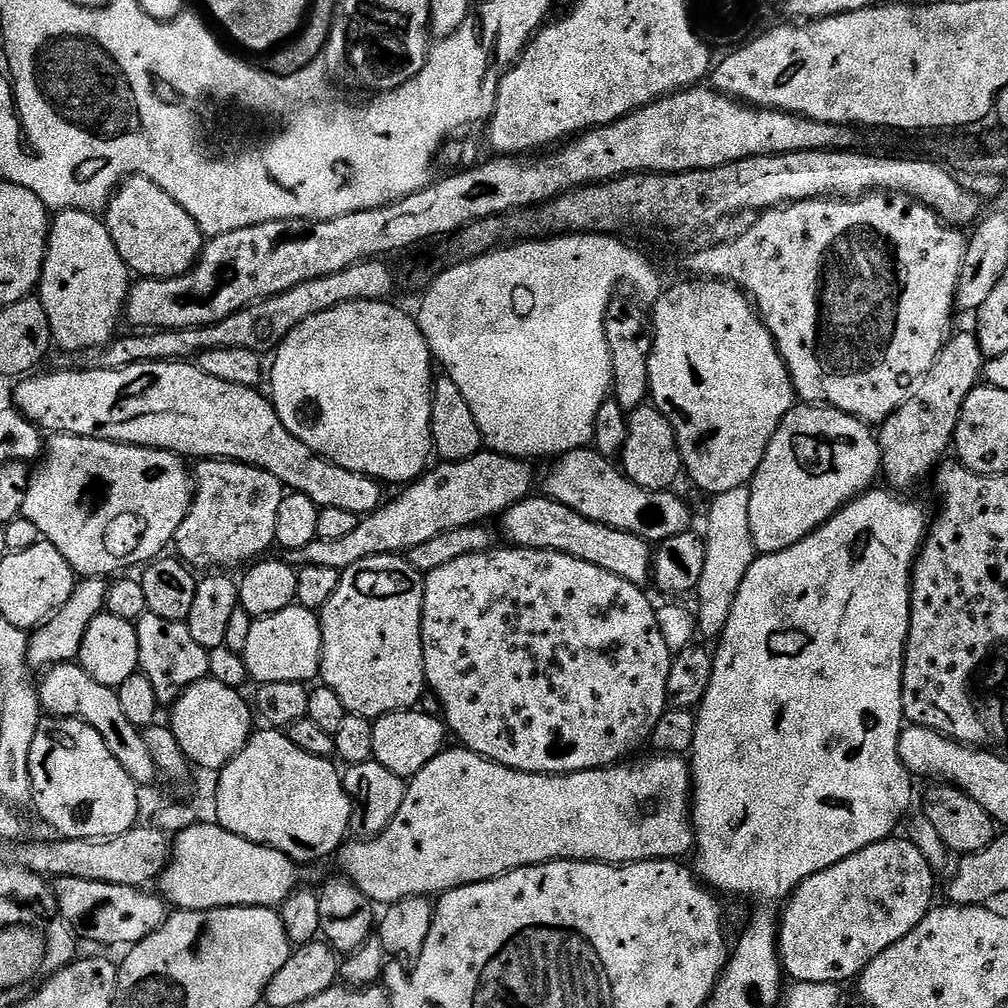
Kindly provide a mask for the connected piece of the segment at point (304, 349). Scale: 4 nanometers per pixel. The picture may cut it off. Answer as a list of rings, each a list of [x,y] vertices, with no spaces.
[[[359,300],[349,304],[339,304],[322,314],[314,314],[314,318],[306,318],[306,322],[299,324],[281,342],[280,347],[275,349],[275,356],[276,361],[270,364],[270,380],[272,376],[270,399],[273,406],[276,407],[278,418],[282,418],[282,426],[286,426],[286,430],[290,430],[290,434],[294,434],[294,438],[306,442],[306,446],[310,446],[310,450],[314,450],[320,456],[325,456],[332,463],[342,466],[354,474],[362,474],[371,480],[381,481],[385,485],[407,486],[413,480],[418,480],[424,475],[430,464],[428,459],[433,459],[434,456],[432,447],[432,386],[434,383],[432,368],[434,369],[434,361],[420,325],[411,315],[407,316],[402,309],[395,308],[392,302],[383,300]]]

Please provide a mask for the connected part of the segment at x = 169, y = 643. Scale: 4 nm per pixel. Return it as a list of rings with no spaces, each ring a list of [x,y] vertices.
[[[147,611],[135,621],[135,626],[138,634],[139,671],[150,678],[150,682],[154,682],[154,694],[158,694],[160,705],[175,704],[185,688],[197,684],[199,680],[209,679],[209,649],[198,646],[185,621],[158,618],[158,614]]]

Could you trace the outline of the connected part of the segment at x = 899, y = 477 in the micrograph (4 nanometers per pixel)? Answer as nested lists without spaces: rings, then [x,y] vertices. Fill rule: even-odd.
[[[971,331],[959,332],[944,345],[940,357],[916,385],[910,399],[879,425],[882,476],[888,479],[887,487],[897,493],[911,493],[908,491],[945,459],[944,451],[947,448],[949,451],[956,439],[962,406],[981,383],[986,357],[980,349],[980,341]]]

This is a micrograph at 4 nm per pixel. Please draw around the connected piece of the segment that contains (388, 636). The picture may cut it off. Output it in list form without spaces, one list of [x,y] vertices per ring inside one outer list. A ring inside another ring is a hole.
[[[403,555],[371,556],[362,558],[362,562],[354,562],[354,566],[344,569],[340,574],[338,590],[334,590],[334,598],[326,602],[324,608],[319,609],[320,629],[322,630],[322,646],[324,653],[320,659],[319,679],[323,687],[334,690],[338,698],[342,698],[342,706],[349,714],[364,716],[370,721],[375,721],[378,716],[385,716],[391,712],[406,712],[417,707],[416,704],[426,696],[426,681],[424,678],[424,651],[422,650],[422,614],[424,613],[424,576],[414,570],[412,563]]]

